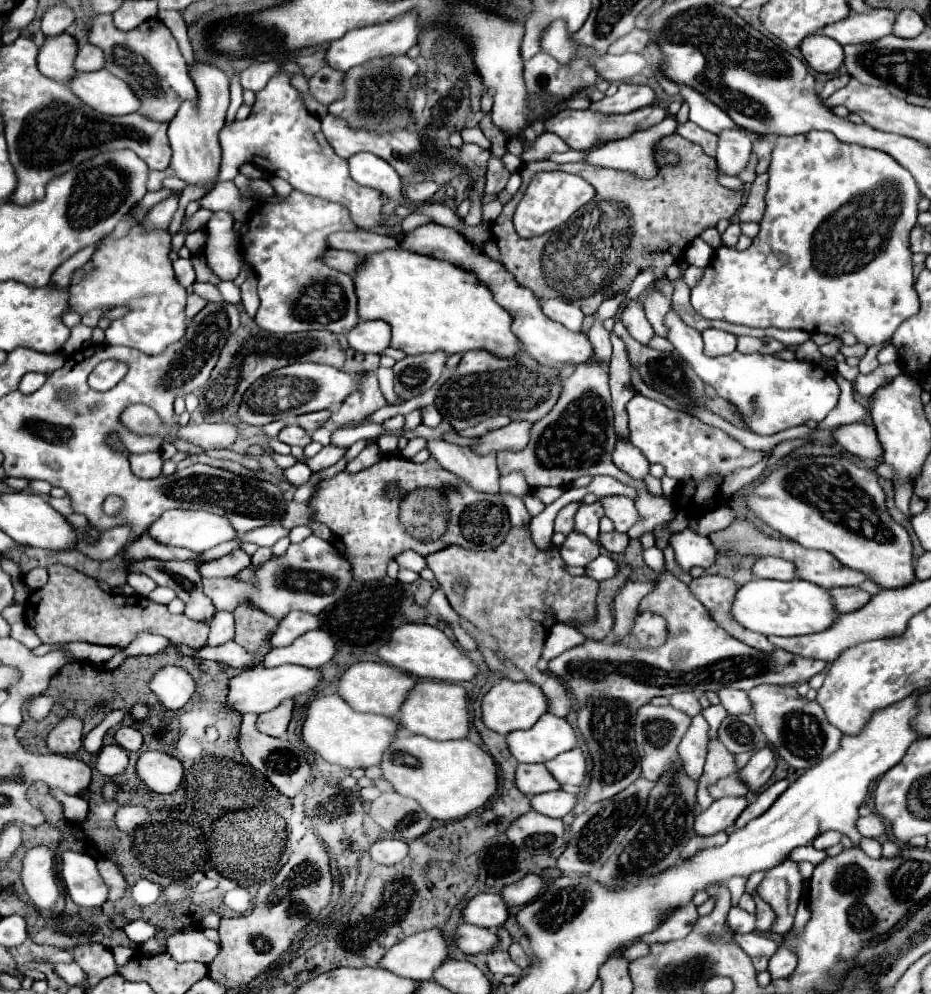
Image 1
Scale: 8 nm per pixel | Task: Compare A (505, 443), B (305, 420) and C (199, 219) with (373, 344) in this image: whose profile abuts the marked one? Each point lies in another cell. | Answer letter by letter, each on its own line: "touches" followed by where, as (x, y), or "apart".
A: apart
B: apart
C: apart

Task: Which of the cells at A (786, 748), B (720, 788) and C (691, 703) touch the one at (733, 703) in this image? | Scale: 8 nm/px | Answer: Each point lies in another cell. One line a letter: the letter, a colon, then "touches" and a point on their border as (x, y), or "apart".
A: touches (751, 703)
B: apart
C: apart

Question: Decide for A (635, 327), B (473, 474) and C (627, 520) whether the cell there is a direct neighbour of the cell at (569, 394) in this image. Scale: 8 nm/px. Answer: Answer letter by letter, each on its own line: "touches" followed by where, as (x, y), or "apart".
A: apart
B: touches (496, 465)
C: touches (639, 515)

